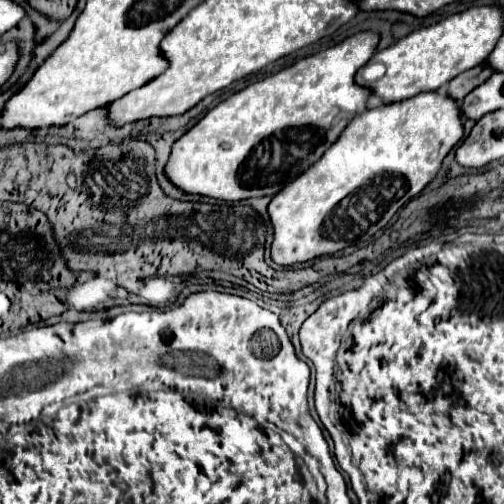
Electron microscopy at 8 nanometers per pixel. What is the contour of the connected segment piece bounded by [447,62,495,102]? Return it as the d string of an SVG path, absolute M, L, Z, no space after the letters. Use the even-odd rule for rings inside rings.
M483 62L483 64L475 66L475 68L459 74L457 78L453 78L453 80L447 84L447 94L461 102L473 88L477 88L477 86L483 84L487 78L491 78L493 72L495 72L495 70L493 70L487 62Z

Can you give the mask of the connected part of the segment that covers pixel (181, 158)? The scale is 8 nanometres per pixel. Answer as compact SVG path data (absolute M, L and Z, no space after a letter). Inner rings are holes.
M373 30L357 32L331 48L301 58L277 74L235 92L219 106L209 110L173 144L171 158L165 166L169 180L189 194L201 194L225 202L273 196L281 192L291 180L295 180L303 170L323 156L327 146L331 146L341 136L345 126L357 114L367 110L367 100L373 92L367 86L359 86L355 82L355 74L373 58L379 40L379 34Z

